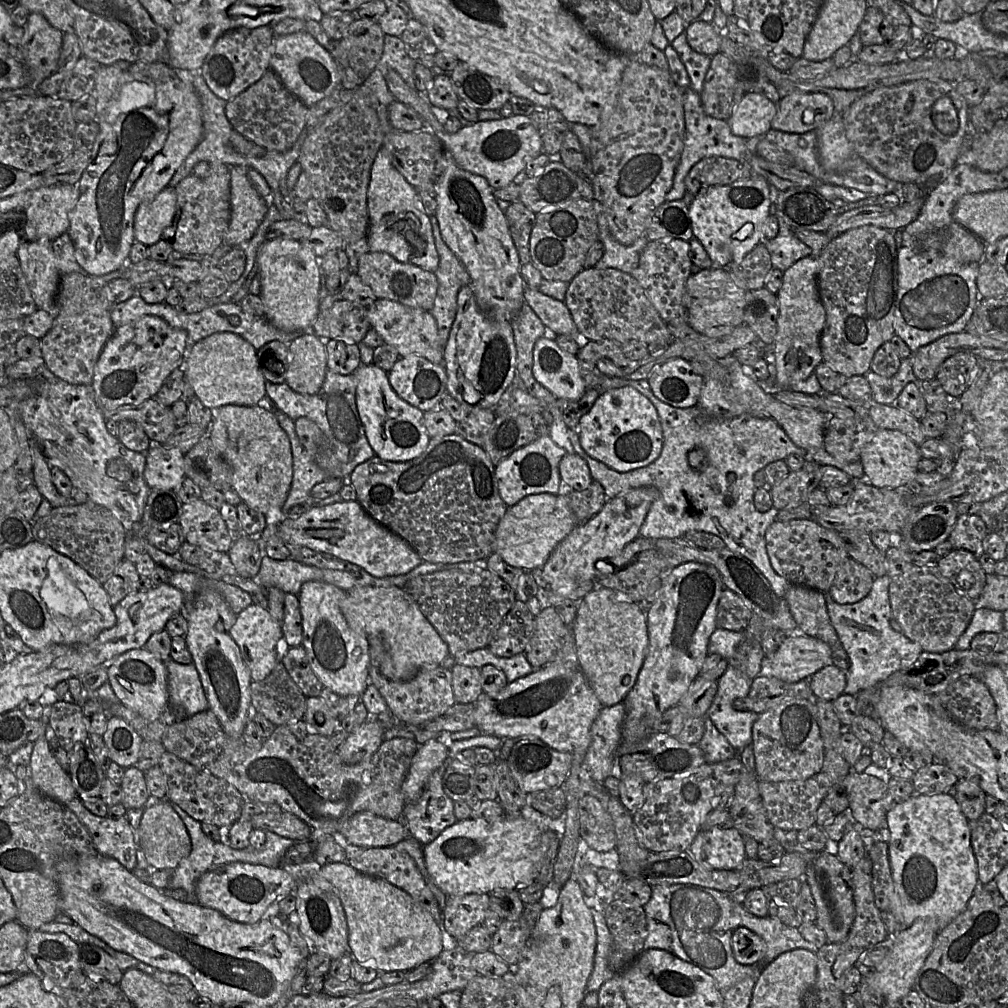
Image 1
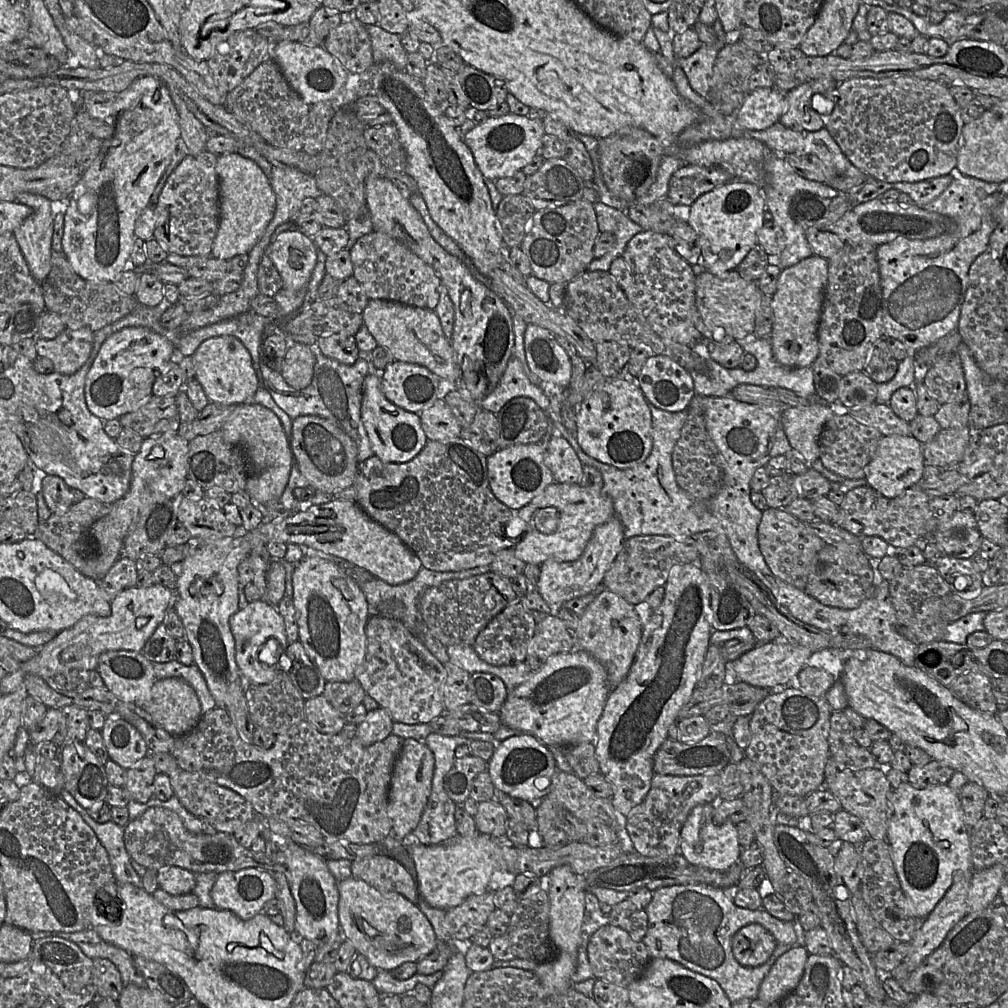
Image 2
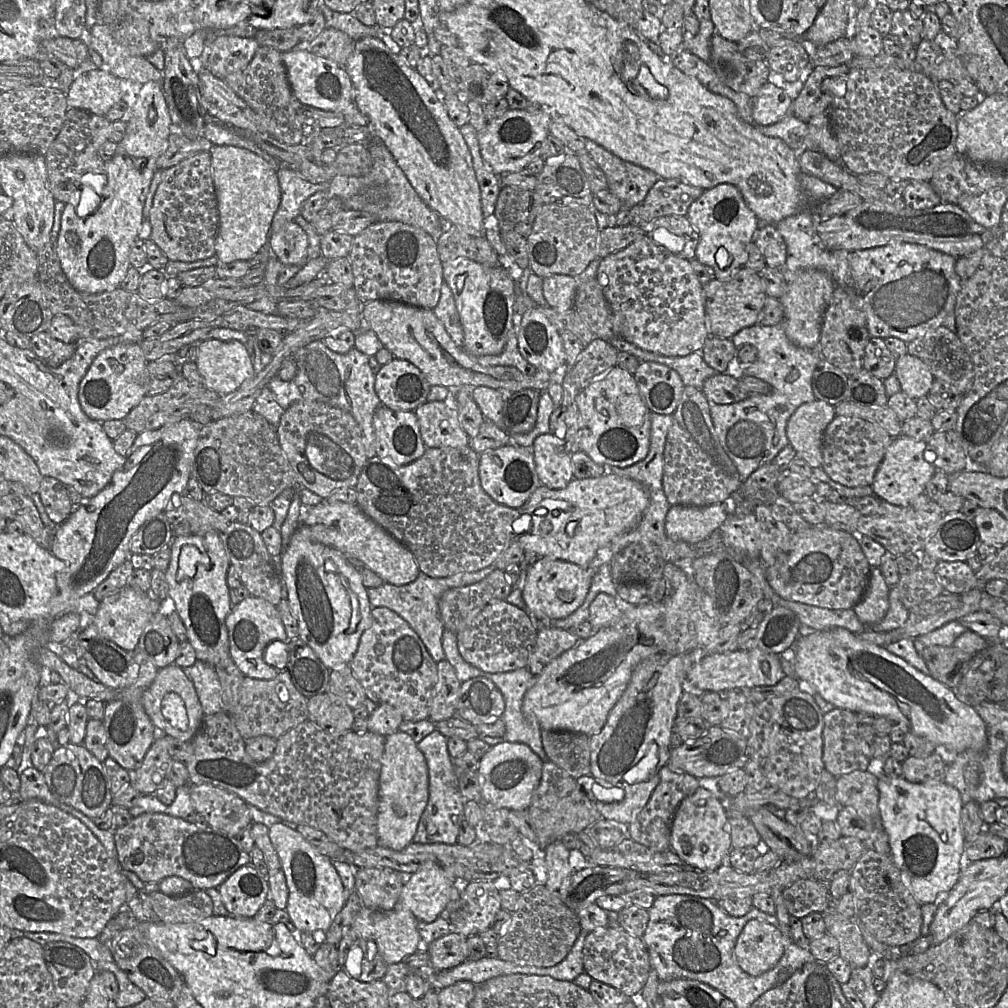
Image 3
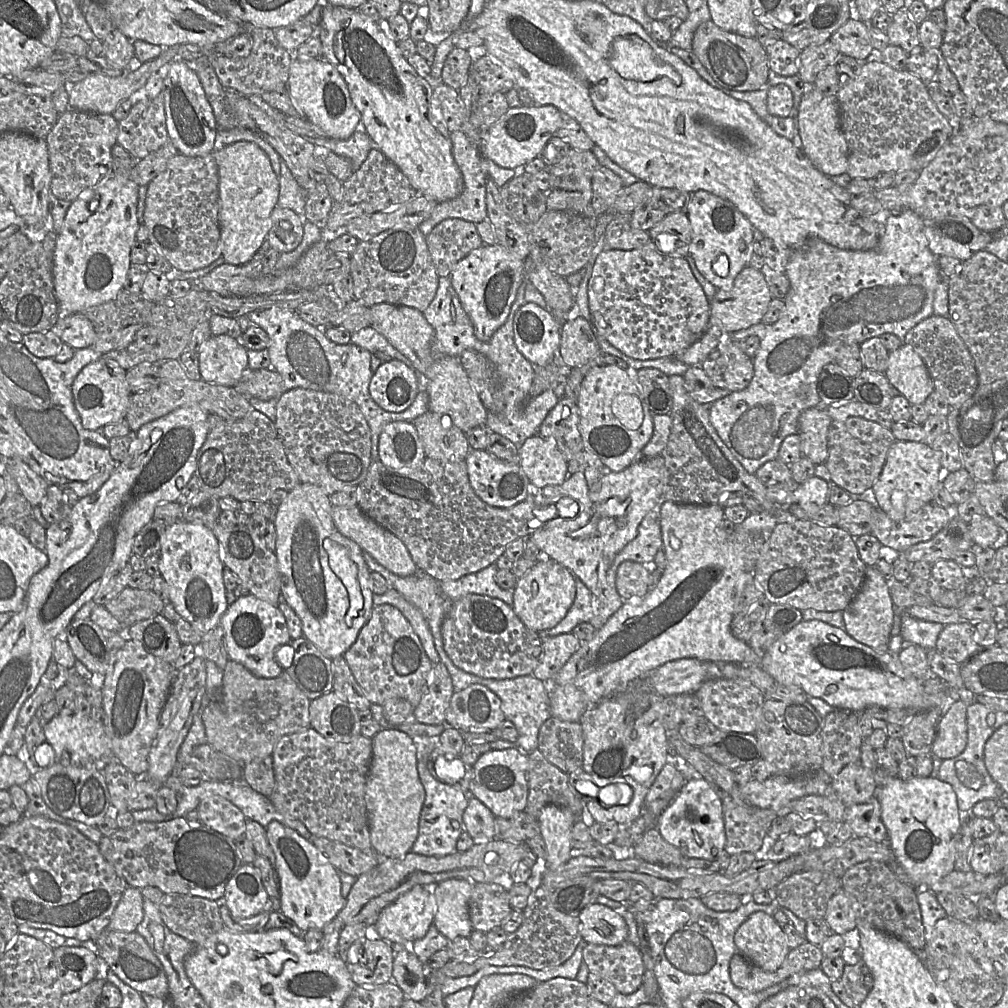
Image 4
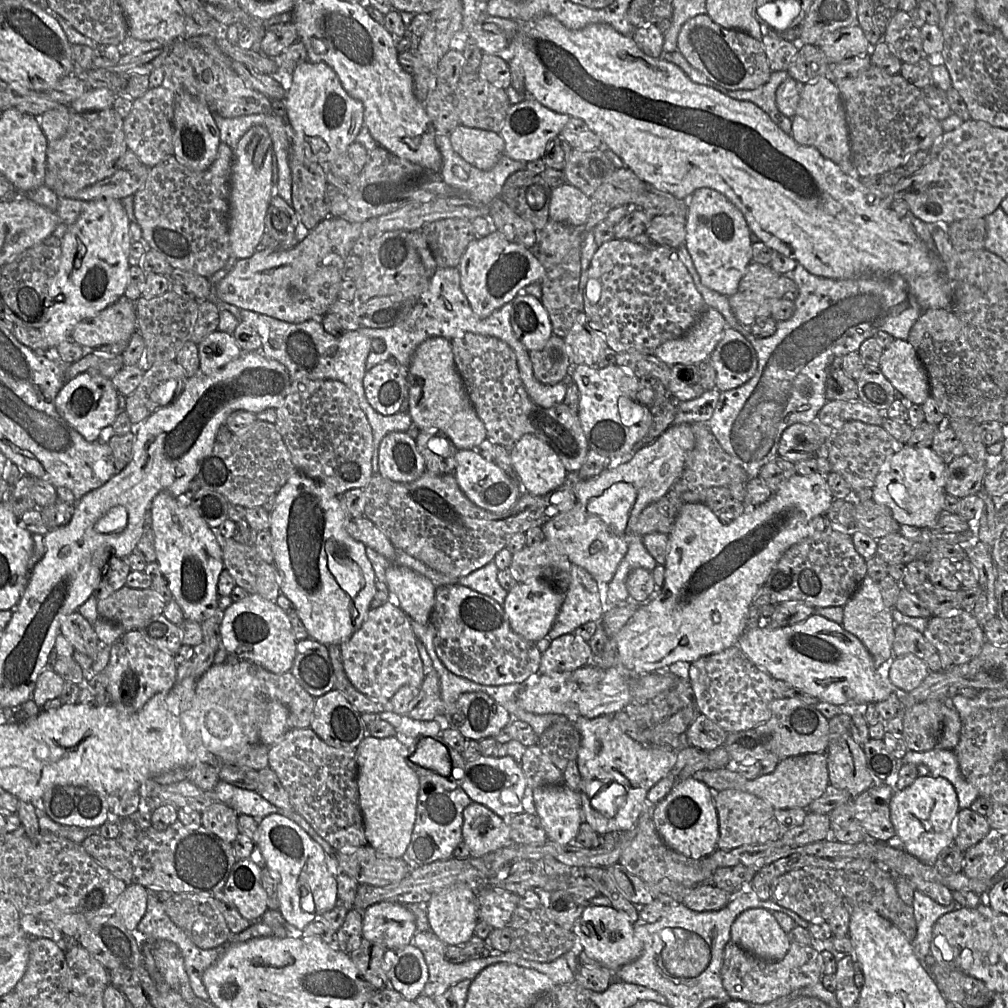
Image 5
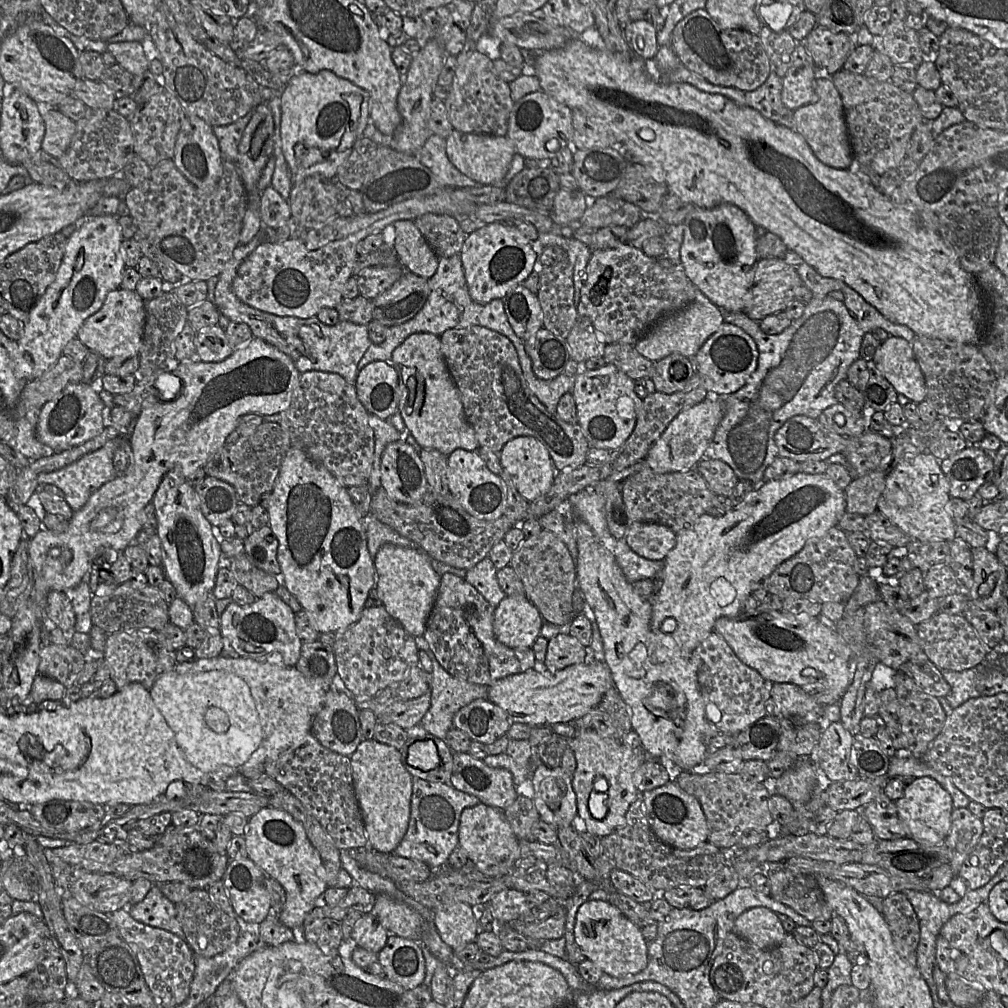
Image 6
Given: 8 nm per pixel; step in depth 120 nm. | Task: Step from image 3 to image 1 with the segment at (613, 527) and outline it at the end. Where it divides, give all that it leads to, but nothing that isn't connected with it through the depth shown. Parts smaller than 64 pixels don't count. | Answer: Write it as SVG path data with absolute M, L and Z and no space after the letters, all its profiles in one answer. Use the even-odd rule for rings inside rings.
M563 487L563 492L557 495L548 493L530 495L516 505L508 507L495 532L494 552L510 566L523 569L525 572L542 568L557 545L578 525L564 490L567 489Z

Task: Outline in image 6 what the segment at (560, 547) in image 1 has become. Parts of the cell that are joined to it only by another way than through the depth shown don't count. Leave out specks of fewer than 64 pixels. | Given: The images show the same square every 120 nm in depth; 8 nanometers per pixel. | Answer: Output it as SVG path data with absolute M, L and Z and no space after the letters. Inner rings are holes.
M506 595L495 608L493 632L509 648L532 648L543 624L539 610L525 595Z

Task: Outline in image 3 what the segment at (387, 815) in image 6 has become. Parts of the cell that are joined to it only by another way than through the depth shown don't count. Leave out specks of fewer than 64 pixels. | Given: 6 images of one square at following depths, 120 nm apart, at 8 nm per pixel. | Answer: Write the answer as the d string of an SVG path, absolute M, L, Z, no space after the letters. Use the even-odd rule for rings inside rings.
M401 731L386 736L378 790L378 845L400 851L413 842L428 799L428 767L417 743Z

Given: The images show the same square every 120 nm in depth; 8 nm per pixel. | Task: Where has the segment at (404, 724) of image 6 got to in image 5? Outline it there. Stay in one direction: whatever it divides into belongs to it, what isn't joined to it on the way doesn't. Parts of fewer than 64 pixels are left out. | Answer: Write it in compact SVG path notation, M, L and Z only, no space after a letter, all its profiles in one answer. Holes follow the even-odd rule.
M427 670L418 697L410 704L408 717L419 721L432 721L444 715L438 673Z

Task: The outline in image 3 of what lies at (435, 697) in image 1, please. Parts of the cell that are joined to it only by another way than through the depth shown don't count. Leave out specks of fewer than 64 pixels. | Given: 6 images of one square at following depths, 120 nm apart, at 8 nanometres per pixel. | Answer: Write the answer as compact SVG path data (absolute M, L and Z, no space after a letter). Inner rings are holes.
M373 607L372 624L361 635L357 651L349 663L368 699L376 704L396 707L404 720L417 722L429 717L430 697L437 682L437 662L429 654L419 635L397 613L387 607Z

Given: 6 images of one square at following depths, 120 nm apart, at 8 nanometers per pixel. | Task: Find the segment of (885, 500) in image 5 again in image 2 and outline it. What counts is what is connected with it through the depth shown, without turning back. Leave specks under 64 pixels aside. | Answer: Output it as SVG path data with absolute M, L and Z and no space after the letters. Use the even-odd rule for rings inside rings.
M912 435L882 436L875 454L866 467L867 484L887 498L895 498L907 488L917 485L923 479L925 459L923 444Z

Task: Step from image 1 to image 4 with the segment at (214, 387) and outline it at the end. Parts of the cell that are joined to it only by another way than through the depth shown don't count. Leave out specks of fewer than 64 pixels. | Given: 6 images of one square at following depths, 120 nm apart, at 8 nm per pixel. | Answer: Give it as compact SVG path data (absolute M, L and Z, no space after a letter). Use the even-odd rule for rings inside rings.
M228 335L209 337L198 357L201 379L211 384L235 387L248 371L248 350Z

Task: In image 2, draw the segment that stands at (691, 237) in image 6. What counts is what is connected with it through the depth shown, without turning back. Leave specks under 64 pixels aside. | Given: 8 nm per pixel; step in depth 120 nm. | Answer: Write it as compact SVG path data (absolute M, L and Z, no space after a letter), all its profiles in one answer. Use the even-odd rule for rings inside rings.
M733 180L704 193L687 209L687 223L696 231L701 261L708 272L727 275L736 270L757 244L757 233L764 225L765 198L753 183Z

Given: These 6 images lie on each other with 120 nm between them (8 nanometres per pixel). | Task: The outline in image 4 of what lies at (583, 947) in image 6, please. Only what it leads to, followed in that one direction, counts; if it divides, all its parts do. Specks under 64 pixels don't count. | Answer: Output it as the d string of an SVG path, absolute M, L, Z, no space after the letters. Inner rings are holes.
M594 903L577 916L579 932L584 943L617 946L627 941L624 919L607 906Z

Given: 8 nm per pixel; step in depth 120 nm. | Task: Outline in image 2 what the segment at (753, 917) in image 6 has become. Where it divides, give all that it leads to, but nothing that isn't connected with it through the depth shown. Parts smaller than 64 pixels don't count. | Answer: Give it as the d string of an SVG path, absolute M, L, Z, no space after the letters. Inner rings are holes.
M757 923L742 927L732 938L732 952L735 959L742 966L751 968L764 964L777 945L773 935Z

